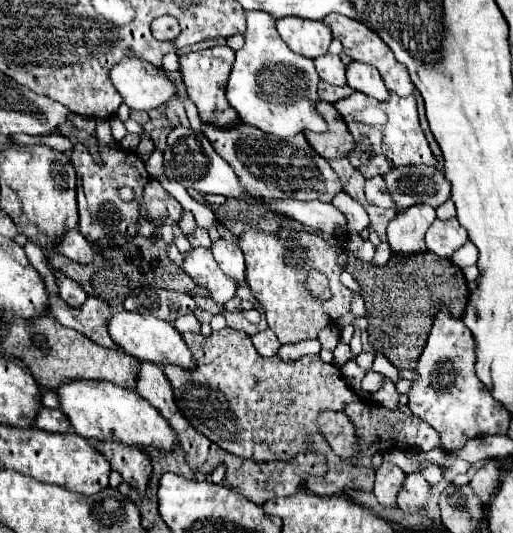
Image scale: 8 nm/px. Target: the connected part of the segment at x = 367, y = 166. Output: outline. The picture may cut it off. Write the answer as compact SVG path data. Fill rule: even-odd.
M354 92L352 96L338 100L334 108L342 114L350 134L354 136L354 148L348 152L348 160L364 178L372 178L378 174L384 176L396 166L436 166L436 158L418 122L414 96L402 98L390 92L390 98L386 102L380 102L362 92Z

